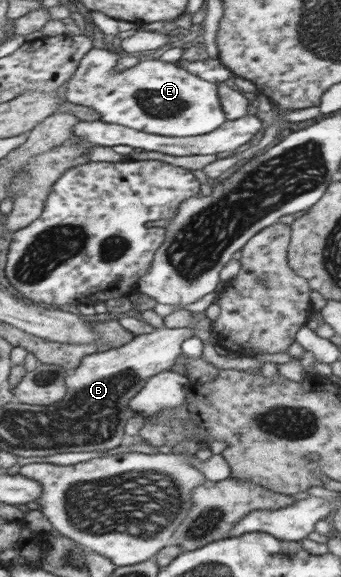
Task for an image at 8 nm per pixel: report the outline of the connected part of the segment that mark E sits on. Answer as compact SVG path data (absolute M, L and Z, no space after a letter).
M92 46L79 59L77 68L65 84L65 101L95 110L101 116L101 122L159 136L207 134L226 121L225 110L217 102L217 83L203 80L177 63L159 59L141 61L119 71L118 57L108 49Z

